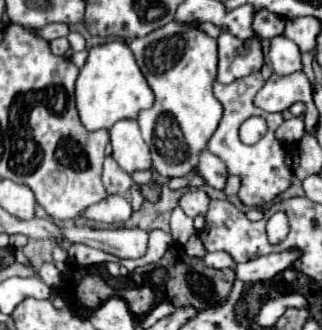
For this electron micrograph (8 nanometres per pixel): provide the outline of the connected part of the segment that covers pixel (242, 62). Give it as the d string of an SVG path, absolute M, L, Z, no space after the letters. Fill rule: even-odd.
M225 32L219 36L219 82L233 82L243 78L263 66L263 48L257 36L249 40L239 40L237 36Z

